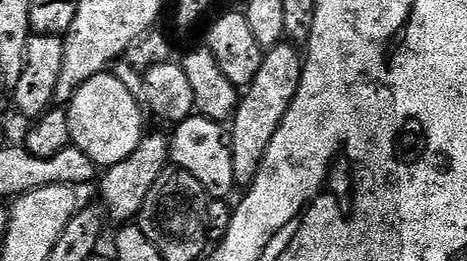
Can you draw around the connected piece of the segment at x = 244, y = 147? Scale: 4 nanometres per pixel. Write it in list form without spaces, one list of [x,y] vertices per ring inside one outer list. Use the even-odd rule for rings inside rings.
[[[281,43],[265,52],[262,67],[258,67],[258,75],[254,75],[254,79],[243,90],[240,103],[230,118],[234,179],[237,186],[251,185],[252,180],[258,175],[258,167],[262,167],[266,147],[270,147],[274,131],[278,131],[286,111],[290,111],[294,95],[298,95],[303,70],[301,50],[295,44]]]

